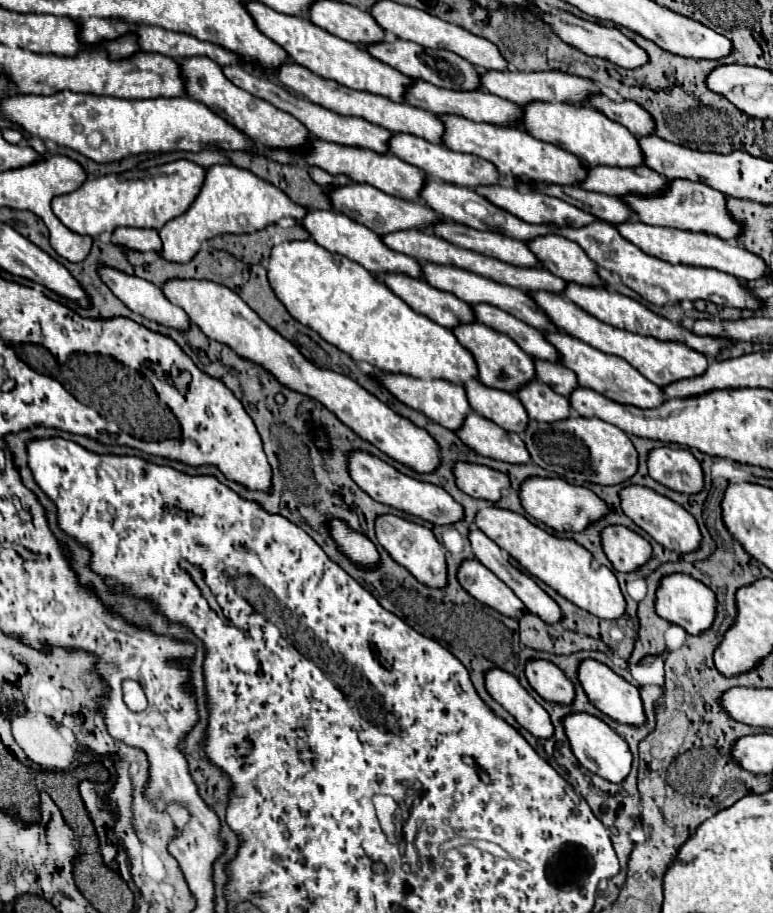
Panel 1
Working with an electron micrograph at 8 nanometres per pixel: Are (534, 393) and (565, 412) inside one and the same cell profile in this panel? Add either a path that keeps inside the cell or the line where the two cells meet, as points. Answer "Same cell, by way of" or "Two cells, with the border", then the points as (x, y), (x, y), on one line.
Same cell, by way of (540, 400)

